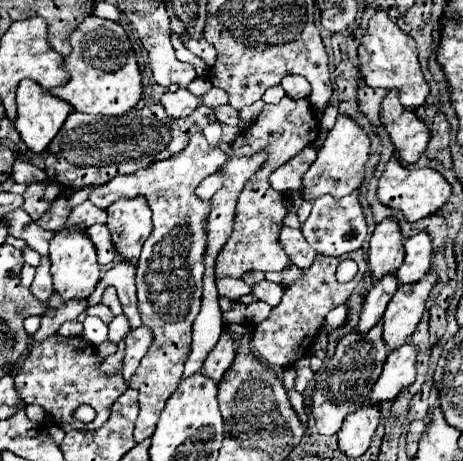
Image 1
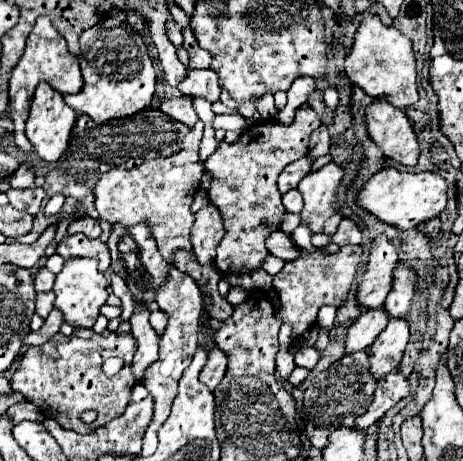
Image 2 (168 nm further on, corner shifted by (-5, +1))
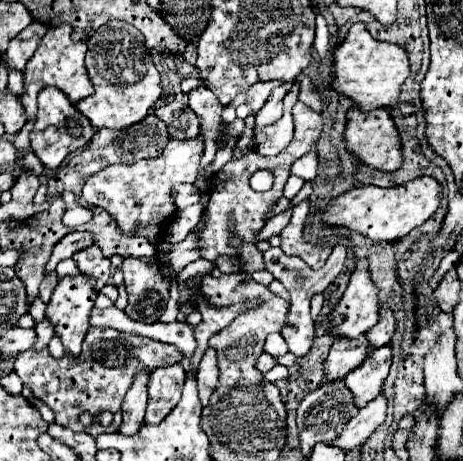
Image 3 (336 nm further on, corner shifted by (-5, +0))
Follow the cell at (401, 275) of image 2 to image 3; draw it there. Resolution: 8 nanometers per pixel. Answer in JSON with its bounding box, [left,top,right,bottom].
[367,304,397,350]

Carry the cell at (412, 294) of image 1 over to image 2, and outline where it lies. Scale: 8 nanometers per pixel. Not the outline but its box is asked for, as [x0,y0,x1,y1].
[369,317,409,381]

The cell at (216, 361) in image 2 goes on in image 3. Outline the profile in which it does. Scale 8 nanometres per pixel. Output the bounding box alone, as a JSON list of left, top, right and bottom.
[197,348,219,406]

